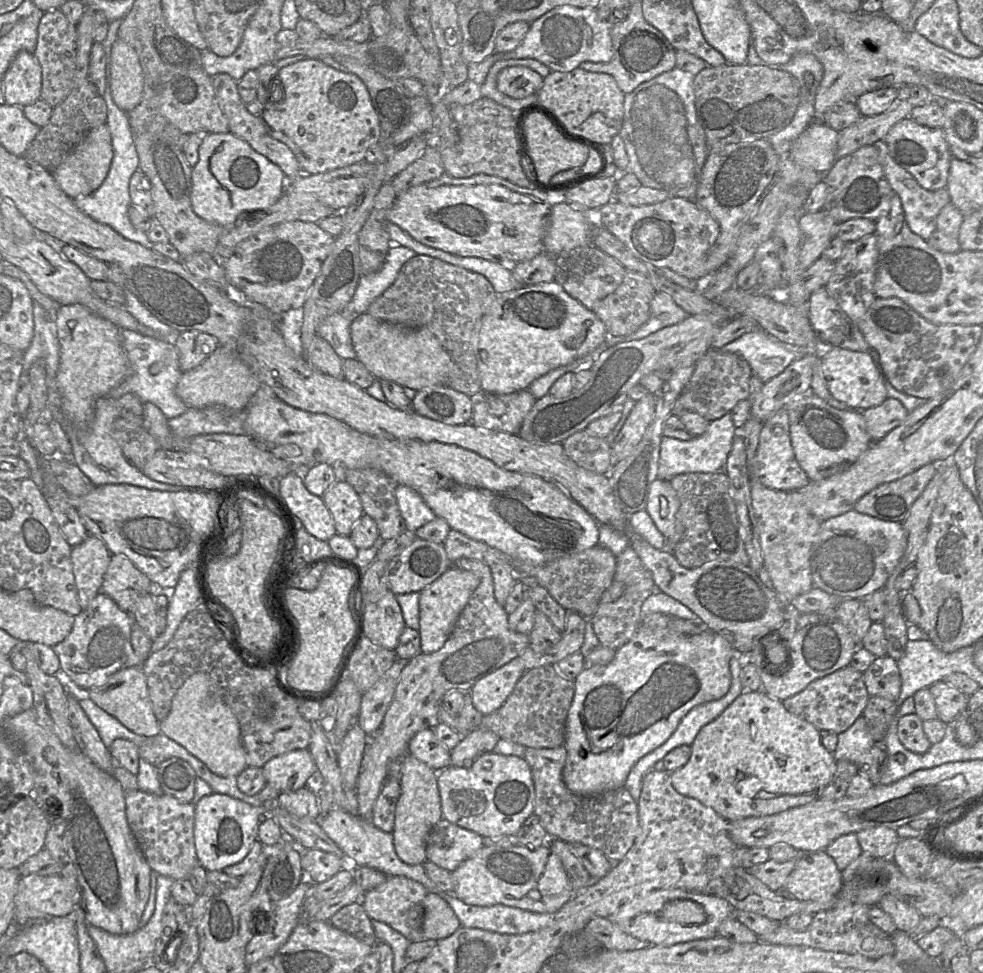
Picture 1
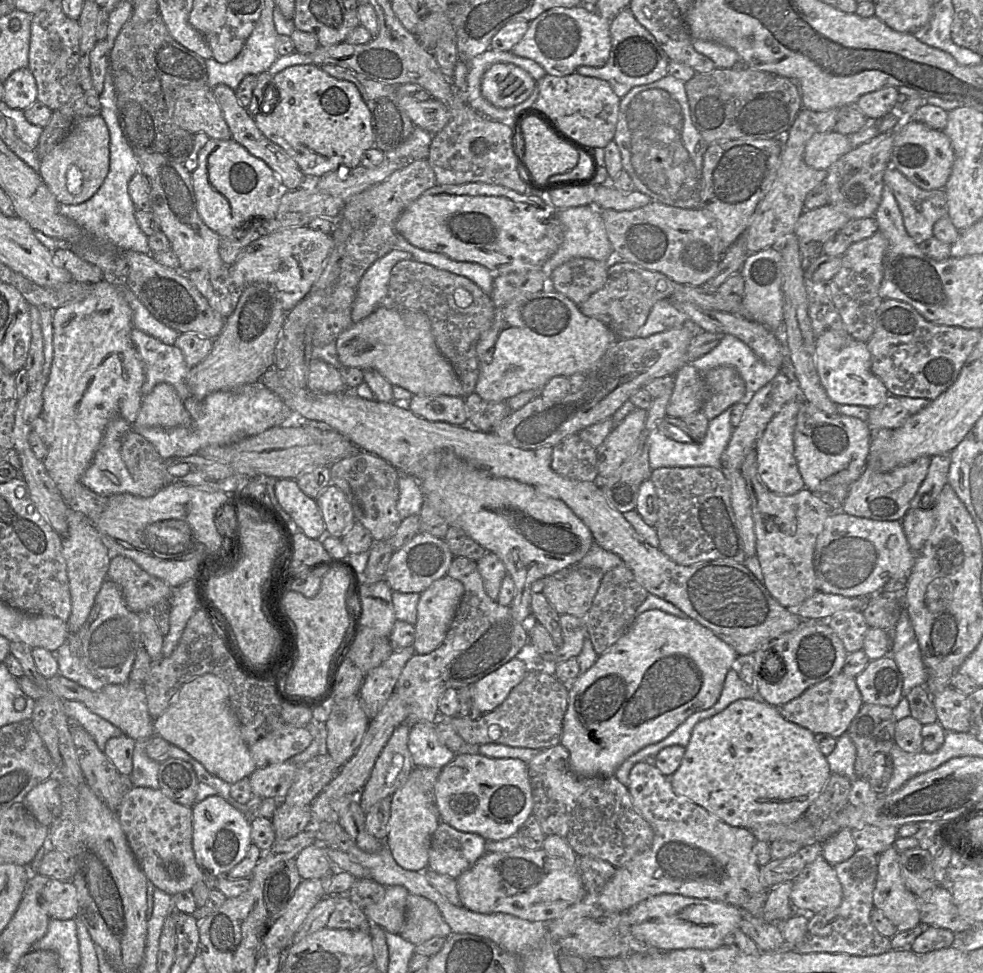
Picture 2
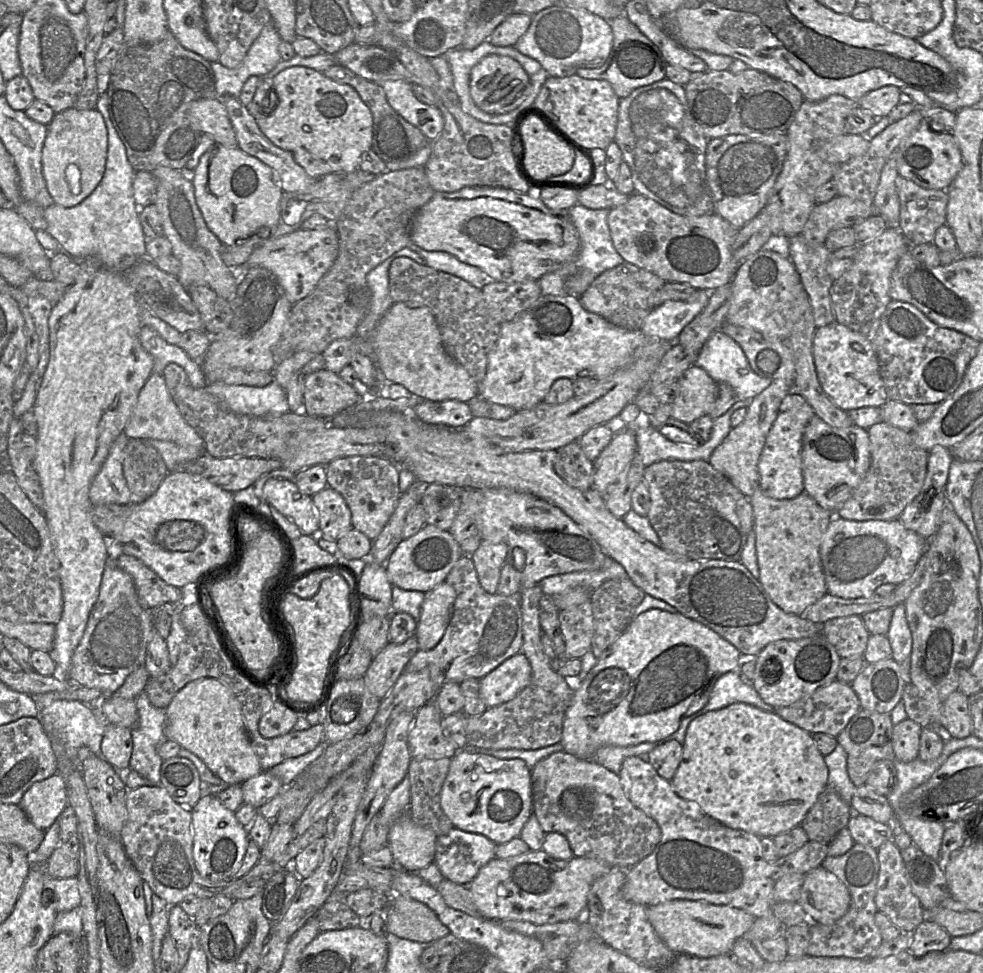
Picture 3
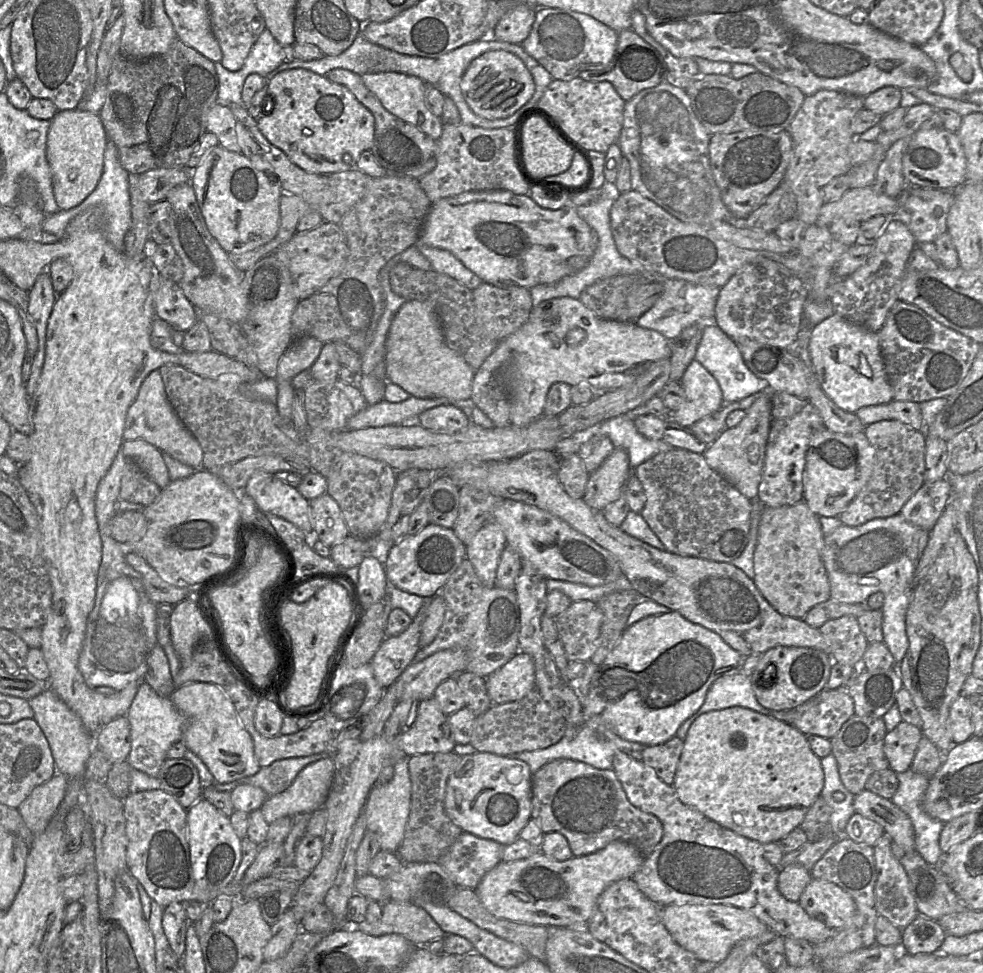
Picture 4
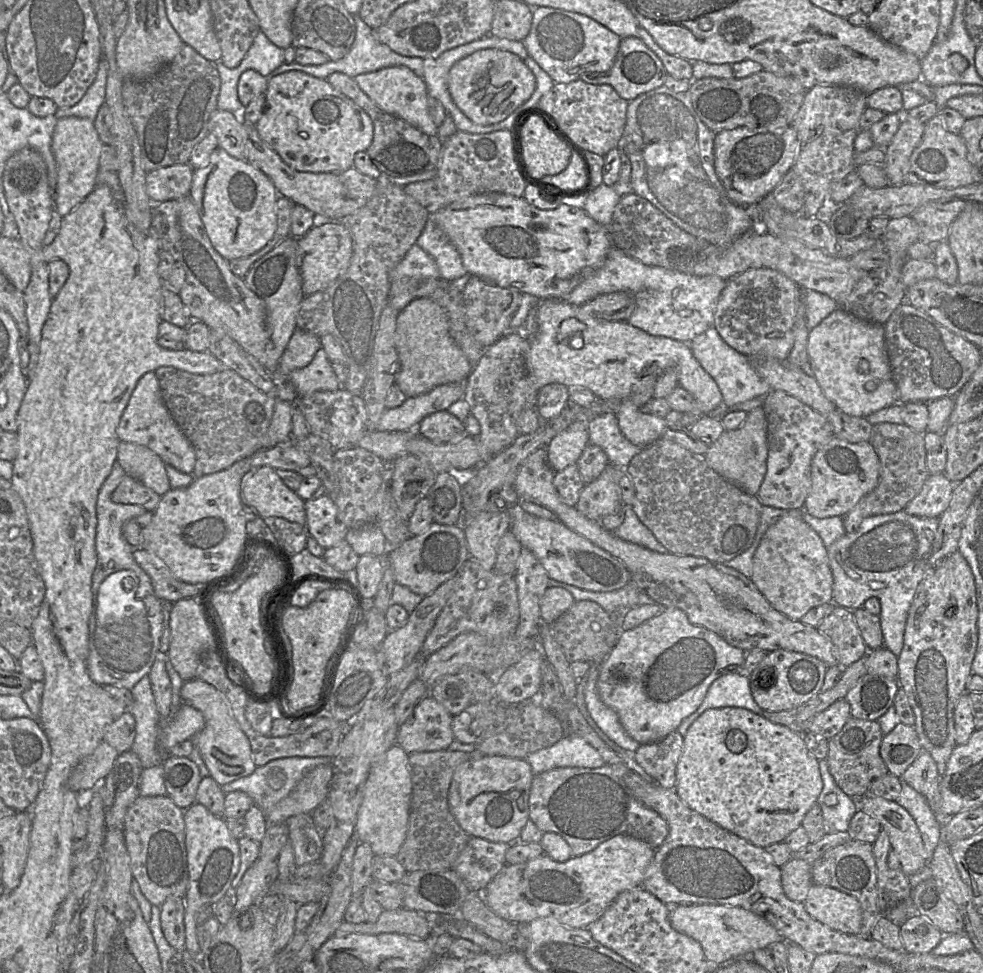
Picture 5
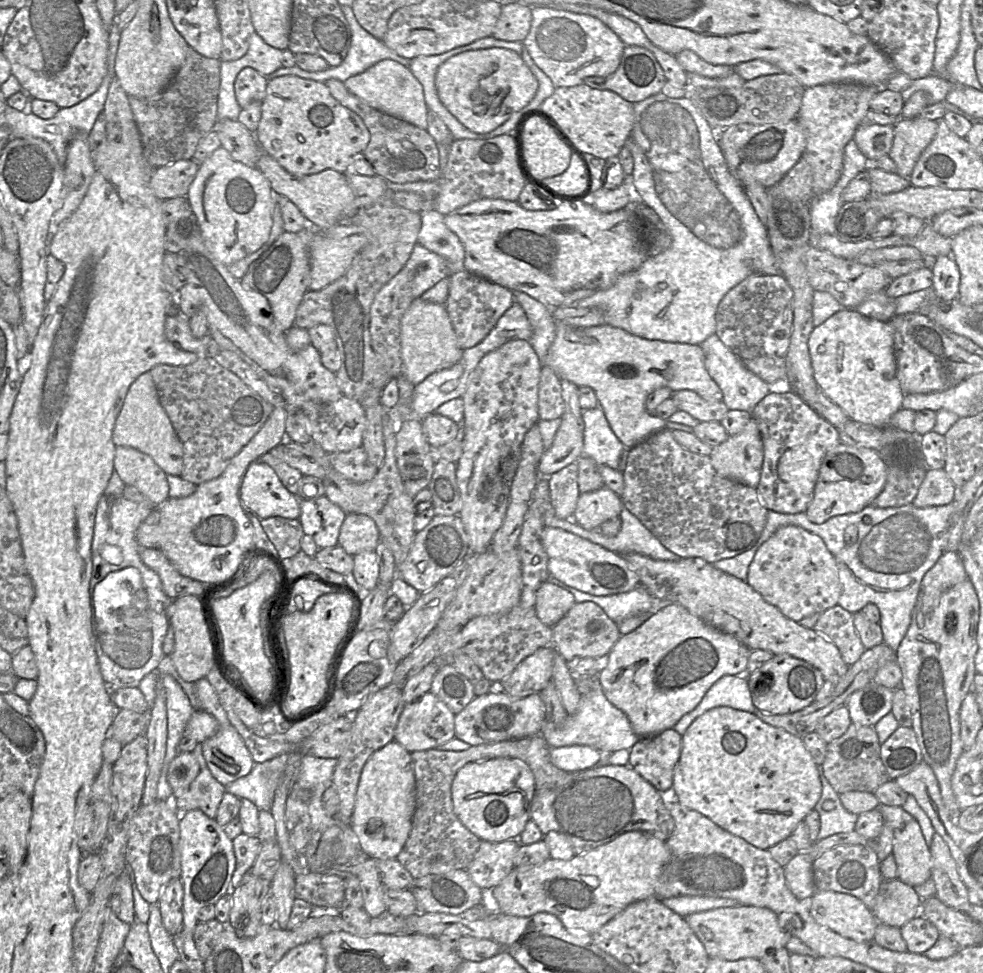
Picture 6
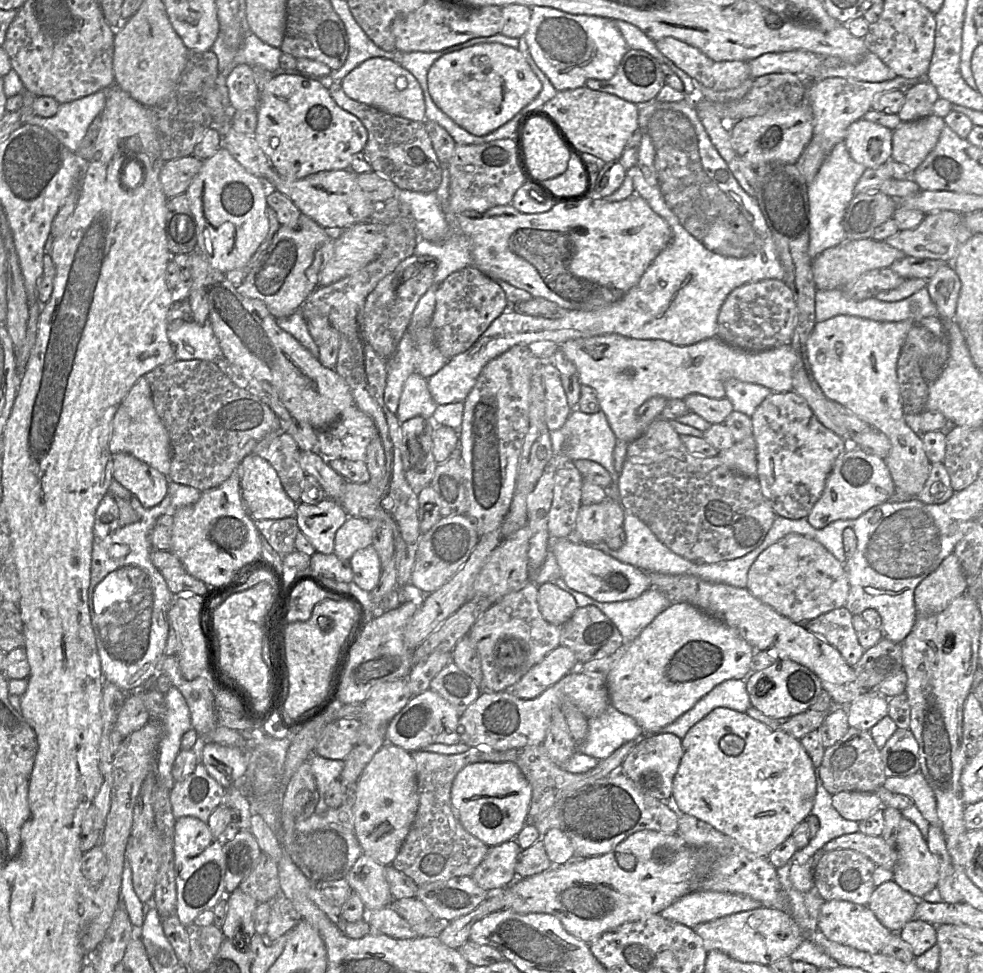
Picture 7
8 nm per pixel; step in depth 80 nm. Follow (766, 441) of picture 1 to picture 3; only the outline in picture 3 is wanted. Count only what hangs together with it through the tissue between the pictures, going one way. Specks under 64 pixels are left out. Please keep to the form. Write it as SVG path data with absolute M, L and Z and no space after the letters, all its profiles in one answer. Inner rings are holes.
M792 390L783 399L758 463L760 489L766 496L785 500L796 498L804 492L802 439L805 428L814 415L813 408L797 391Z

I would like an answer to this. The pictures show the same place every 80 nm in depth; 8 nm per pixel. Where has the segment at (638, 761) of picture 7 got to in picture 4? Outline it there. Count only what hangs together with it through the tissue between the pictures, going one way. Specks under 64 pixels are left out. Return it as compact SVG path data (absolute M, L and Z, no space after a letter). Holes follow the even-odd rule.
M674 736L665 743L647 746L641 752L642 762L651 767L663 782L672 786L683 744L683 740Z

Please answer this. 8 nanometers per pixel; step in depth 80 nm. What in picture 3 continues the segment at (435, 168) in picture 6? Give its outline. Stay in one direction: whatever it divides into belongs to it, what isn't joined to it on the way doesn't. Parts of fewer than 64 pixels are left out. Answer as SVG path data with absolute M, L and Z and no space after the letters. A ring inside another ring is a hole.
M334 65L322 73L335 82L353 87L370 109L373 116L372 150L383 160L388 171L426 165L431 153L431 141L390 106L380 84L357 75L343 65Z

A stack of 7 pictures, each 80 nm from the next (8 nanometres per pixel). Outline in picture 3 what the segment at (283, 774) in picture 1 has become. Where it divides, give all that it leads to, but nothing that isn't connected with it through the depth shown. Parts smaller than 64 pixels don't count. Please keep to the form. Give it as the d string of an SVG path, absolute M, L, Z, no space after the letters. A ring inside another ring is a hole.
M261 771L240 784L243 793L243 804L250 804L259 808L274 796L279 794L283 787L282 782L268 771Z

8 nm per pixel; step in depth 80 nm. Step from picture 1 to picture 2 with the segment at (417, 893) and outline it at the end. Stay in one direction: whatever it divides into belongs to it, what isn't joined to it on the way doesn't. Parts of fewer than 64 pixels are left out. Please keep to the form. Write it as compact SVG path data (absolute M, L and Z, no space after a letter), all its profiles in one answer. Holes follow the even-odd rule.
M387 886L381 900L363 911L372 924L381 926L385 931L400 934L405 923L408 895L408 890L403 886Z

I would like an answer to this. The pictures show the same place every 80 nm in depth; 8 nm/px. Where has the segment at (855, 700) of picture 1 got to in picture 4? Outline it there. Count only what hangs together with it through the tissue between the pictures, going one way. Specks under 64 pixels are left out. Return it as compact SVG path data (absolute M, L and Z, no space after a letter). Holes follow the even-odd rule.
M839 687L836 689L823 689L822 691L820 691L818 694L816 694L815 696L813 696L812 698L810 698L808 701L804 702L803 704L790 709L790 710L779 710L779 711L786 711L787 713L787 724L792 725L793 727L795 727L798 731L800 731L801 733L803 733L804 735L816 735L816 736L820 736L823 737L825 739L831 739L833 738L838 731L841 729L842 725L852 716L854 715L854 702L853 699L851 698L850 694L848 693L847 687Z

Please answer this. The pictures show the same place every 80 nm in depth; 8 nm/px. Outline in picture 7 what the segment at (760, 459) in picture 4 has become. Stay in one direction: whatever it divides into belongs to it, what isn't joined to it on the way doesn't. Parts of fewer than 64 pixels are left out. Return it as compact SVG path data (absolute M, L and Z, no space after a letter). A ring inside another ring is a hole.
M751 435L736 442L726 450L719 451L718 457L731 470L752 478L757 478L757 446Z

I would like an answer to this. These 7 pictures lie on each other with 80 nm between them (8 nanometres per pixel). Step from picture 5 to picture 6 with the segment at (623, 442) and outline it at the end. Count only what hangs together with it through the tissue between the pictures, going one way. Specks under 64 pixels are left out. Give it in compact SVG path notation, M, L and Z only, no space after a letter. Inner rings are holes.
M601 406L583 410L582 418L584 421L582 456L593 458L598 465L618 469L625 446L611 429Z

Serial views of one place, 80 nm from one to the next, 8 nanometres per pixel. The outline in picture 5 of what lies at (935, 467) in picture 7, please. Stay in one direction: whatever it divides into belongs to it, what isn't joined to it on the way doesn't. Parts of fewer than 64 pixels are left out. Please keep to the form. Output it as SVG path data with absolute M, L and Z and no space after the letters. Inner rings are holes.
M945 473L929 475L920 492L903 510L912 516L939 518L949 506L955 485Z

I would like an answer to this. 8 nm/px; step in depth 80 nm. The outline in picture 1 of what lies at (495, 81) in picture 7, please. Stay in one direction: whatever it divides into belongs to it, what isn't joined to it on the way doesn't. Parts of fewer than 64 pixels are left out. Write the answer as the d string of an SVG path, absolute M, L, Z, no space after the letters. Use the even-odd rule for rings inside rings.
M510 66L499 72L497 90L512 99L524 99L537 94L544 78L536 71L524 66Z

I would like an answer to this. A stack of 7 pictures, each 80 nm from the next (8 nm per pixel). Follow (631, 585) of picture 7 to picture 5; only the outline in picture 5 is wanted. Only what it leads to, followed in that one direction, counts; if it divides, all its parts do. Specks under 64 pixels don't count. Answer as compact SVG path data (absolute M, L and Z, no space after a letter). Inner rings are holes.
M520 503L509 510L510 530L521 546L529 549L545 568L550 579L593 592L612 592L631 582L625 565L559 520L548 520L526 512Z

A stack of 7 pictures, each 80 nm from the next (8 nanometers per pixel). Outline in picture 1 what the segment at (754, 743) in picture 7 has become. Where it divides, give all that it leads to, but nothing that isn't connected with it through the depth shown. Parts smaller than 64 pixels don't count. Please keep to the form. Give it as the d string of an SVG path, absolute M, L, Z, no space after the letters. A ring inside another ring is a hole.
M762 690L743 691L716 719L703 726L691 745L689 761L670 773L675 790L735 821L783 812L820 798L836 772L836 760L821 743L820 731L788 712L782 701Z

